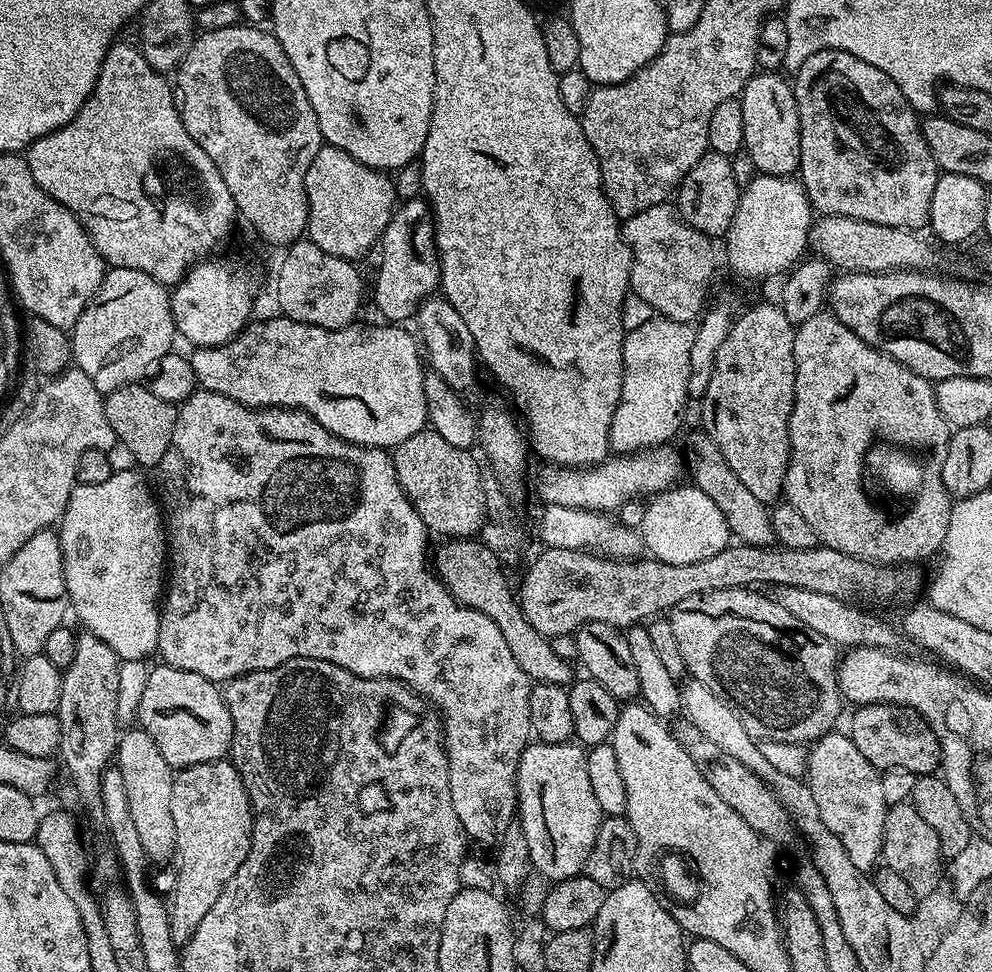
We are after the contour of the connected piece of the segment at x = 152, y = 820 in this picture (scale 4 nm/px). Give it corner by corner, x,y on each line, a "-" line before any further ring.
132,726
116,742
115,767
122,770
126,785
126,802
130,802
130,815
138,830
142,850
146,850
149,861
171,861
176,853
174,838
174,817
170,815
170,801
174,791
174,770
166,762
162,750
154,743
154,738
139,726

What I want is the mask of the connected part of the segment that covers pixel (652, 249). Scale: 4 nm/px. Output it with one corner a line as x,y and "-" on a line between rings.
668,202
650,206
650,210
642,210
642,214
634,214
629,220
623,221
622,231
624,240
632,251
631,291
646,298
653,313
674,322
692,324
709,303
708,287
711,286
712,275
716,272
716,256
712,253
713,241
701,234
698,229
688,225
681,218
679,211

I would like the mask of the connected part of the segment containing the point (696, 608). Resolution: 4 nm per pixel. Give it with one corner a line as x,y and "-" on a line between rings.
727,588
726,590
702,592
686,598
670,612
670,619
674,626
674,642
678,642
678,650
682,650
687,675
693,680
704,683
714,694
728,703
737,712
738,718
742,720
742,724
755,741
769,742
772,740
778,743
796,743
808,746
837,727
836,719
840,716
840,704
842,705
838,679
838,648
821,634
818,634
817,631
810,630
810,627
800,622
793,614
790,614
790,610
780,606
771,595
763,596
760,592
763,591
753,590
752,588

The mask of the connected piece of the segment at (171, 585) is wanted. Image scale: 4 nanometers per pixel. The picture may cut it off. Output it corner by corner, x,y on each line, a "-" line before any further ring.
196,390
179,405
176,413
176,425
174,426
174,438
170,438
170,446
166,450
166,454
162,454
162,462
155,469
154,475
156,475
157,482
160,483
158,500
162,505
162,523
166,529
166,560
170,565
170,571
166,576
166,591
162,596
160,629
158,630
158,642
156,643
158,656
164,659
161,661
167,667
177,668
178,670
190,670
190,674
202,674
202,678
213,682
227,682
239,676
245,676
247,672
270,670
274,666
282,666
286,662
297,660
298,658
310,658
311,660
330,662
334,666
342,666
342,670
350,670
350,674
358,674
362,678
401,680
416,695
424,697
429,705
435,706
438,709
438,715
442,721
444,751
448,753
450,802
454,802
454,814
458,814
465,833
473,841
481,840
484,844
495,845
506,830
506,826
509,826
518,812
516,775
518,774
518,766
520,765
520,756
524,753
524,749
528,747
534,736
532,723
530,722
530,690
534,681
528,677
526,670
522,670
522,666
518,666
518,661
514,659
514,654
510,654
510,646
506,646
506,638
502,638
502,630
498,630
498,626
494,626
492,619
485,612
479,612
470,606
459,604
450,594
448,587
436,575
433,565
430,563
430,548
428,552
429,530
422,522
420,515
414,510
410,498
405,494
398,474
392,465
391,455
385,449
367,448
361,444
351,444
334,434
330,434
330,430
326,430
309,412
303,412
300,408
247,408
242,402
234,402
234,398
226,398
226,394

